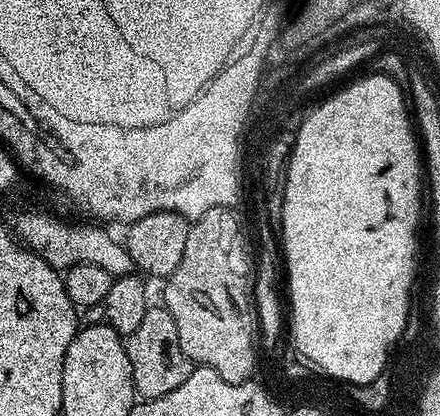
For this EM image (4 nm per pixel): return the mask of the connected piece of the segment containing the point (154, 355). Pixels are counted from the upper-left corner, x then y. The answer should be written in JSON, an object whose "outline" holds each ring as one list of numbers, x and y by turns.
{"outline":[[151,305,144,312,144,320,136,327,136,332,125,335,124,341,128,352,128,364,132,364,134,392,139,399,159,398,172,388,180,388,188,380,192,363,184,356,180,348,180,336,176,333,176,320,166,311,165,305]]}

